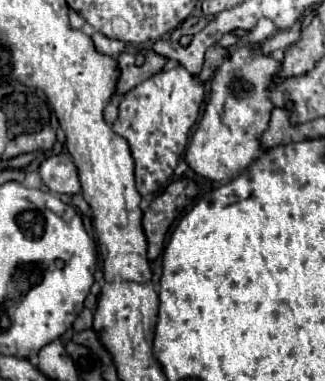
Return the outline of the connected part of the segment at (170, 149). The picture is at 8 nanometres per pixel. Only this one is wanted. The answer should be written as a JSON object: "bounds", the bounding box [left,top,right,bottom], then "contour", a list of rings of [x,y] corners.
{"bounds":[111,66,203,196],"contour":[[[181,66],[167,72],[157,72],[143,84],[129,90],[121,100],[119,116],[111,128],[115,134],[129,142],[135,162],[137,190],[141,196],[159,194],[167,180],[173,176],[173,170],[185,152],[189,130],[199,118],[203,100],[203,82],[199,78],[193,78]]]}

